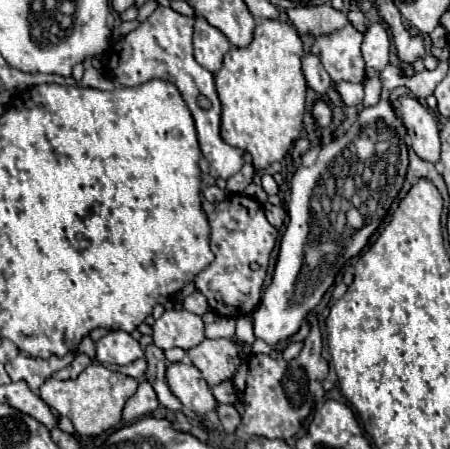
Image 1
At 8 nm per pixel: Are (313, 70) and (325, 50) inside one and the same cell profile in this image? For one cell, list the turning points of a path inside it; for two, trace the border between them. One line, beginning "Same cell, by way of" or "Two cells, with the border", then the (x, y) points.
Two cells, with the border (311, 53), (319, 58), (319, 61), (322, 63), (322, 66), (324, 66), (326, 72), (328, 72), (330, 78), (333, 81)

